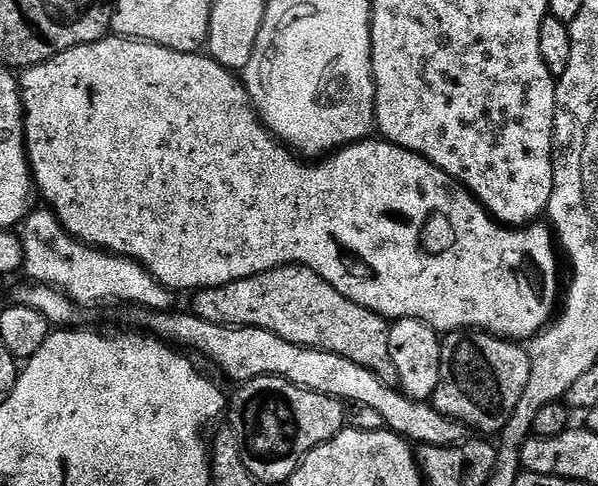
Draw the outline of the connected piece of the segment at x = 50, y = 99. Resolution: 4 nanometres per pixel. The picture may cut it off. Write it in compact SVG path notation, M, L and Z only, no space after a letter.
M107 35L101 41L72 47L44 63L21 70L20 88L22 115L26 119L26 158L37 196L47 201L43 202L58 216L58 222L70 236L86 245L93 245L95 249L140 262L166 289L197 291L224 287L269 269L303 265L316 271L320 279L336 287L336 291L352 299L352 303L394 321L411 317L430 325L442 335L462 330L481 331L522 343L535 337L555 316L560 301L560 253L549 224L531 223L525 227L499 225L467 189L447 177L440 167L385 139L357 141L355 145L345 145L311 163L291 152L262 124L245 85L231 70L209 55L201 52L181 53L150 41L131 41L128 37Z

